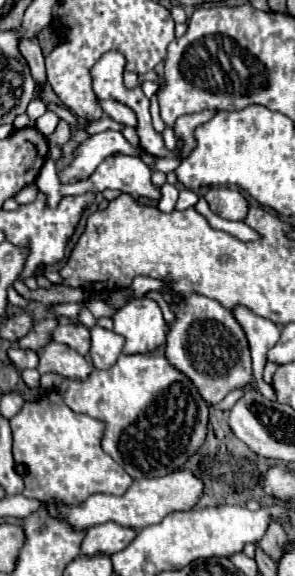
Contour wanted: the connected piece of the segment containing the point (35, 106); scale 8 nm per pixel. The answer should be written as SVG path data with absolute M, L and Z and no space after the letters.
M36 94L36 98L30 102L30 106L28 106L28 110L26 110L26 114L30 116L30 118L34 118L34 120L38 120L46 110L48 110L48 106L46 106L48 102L40 96L40 94Z

